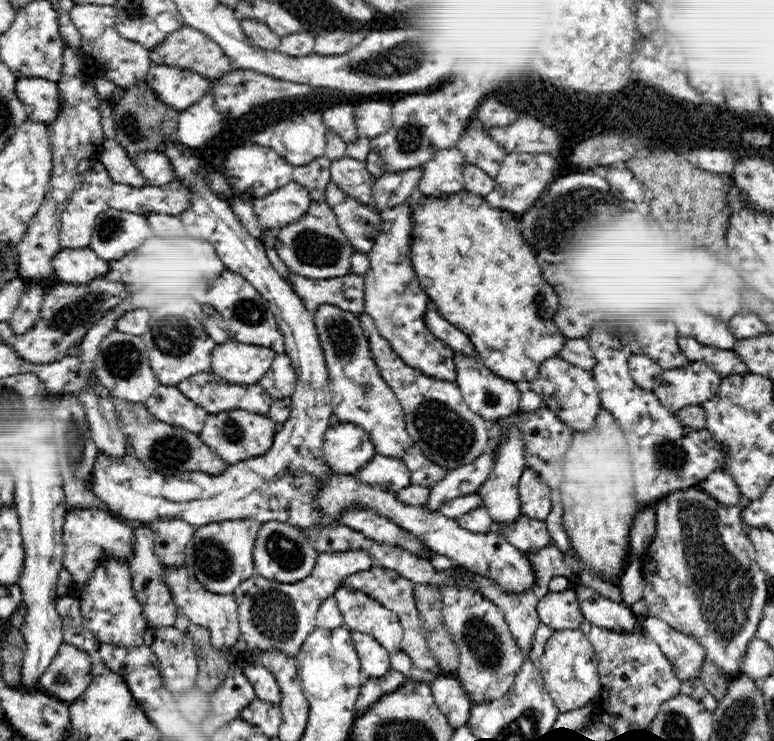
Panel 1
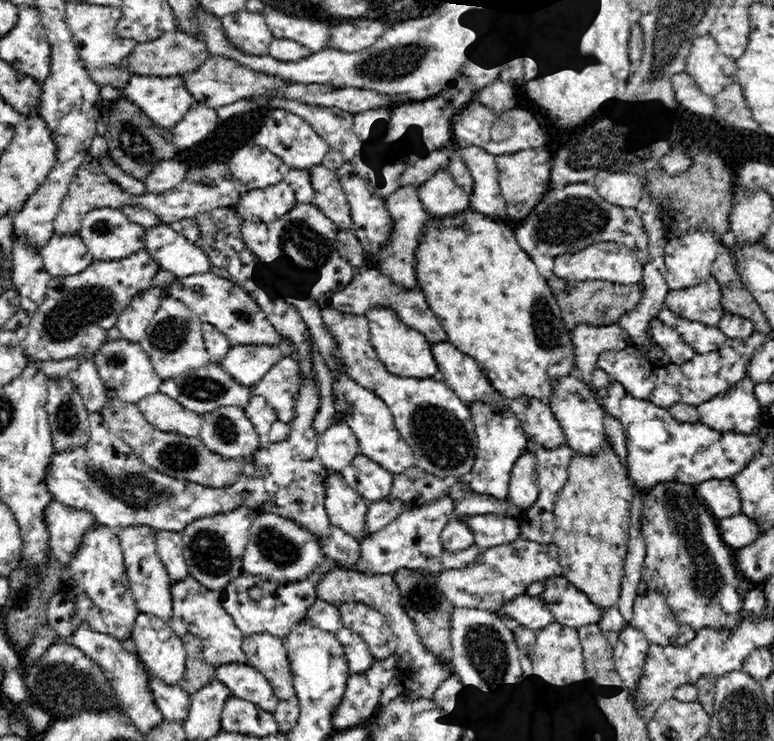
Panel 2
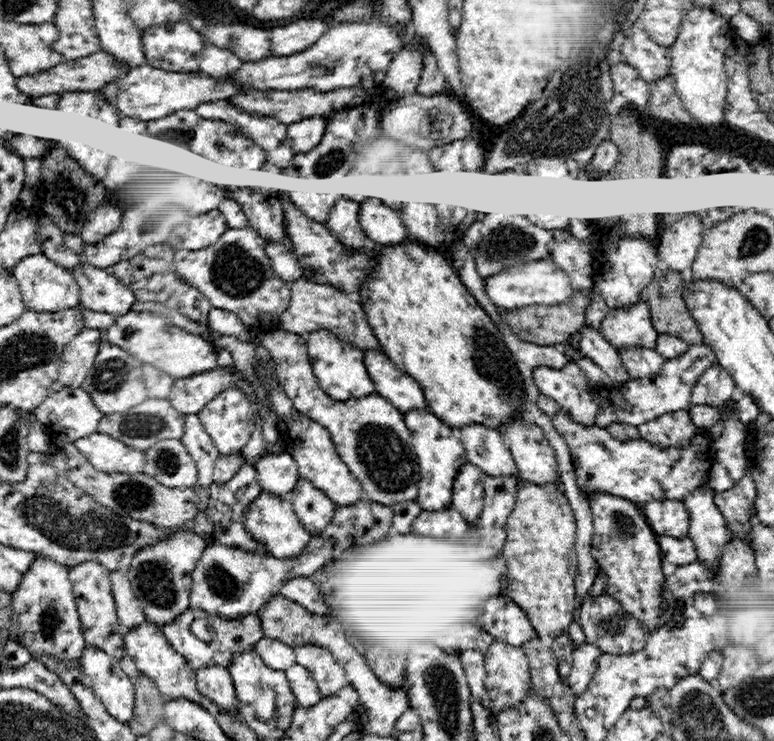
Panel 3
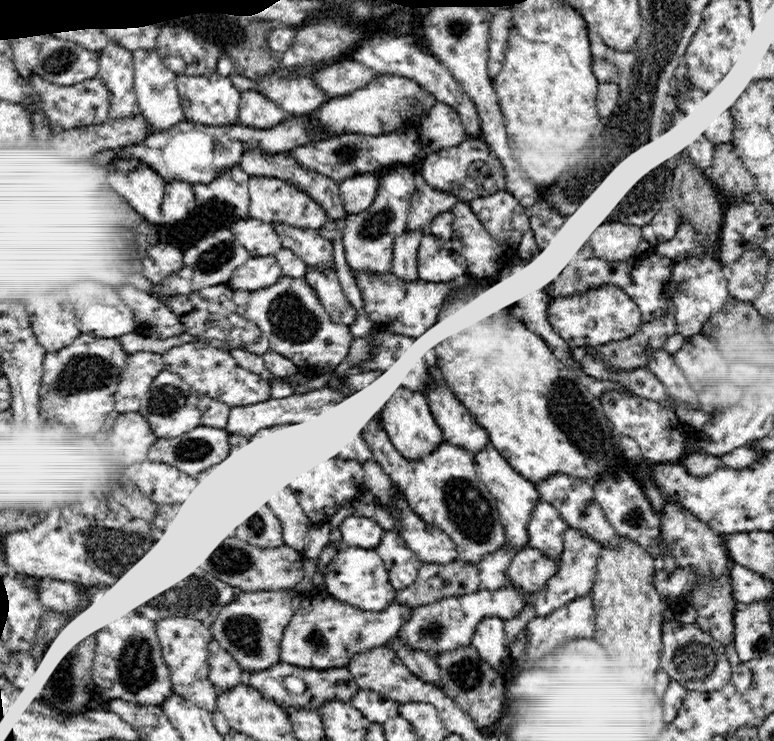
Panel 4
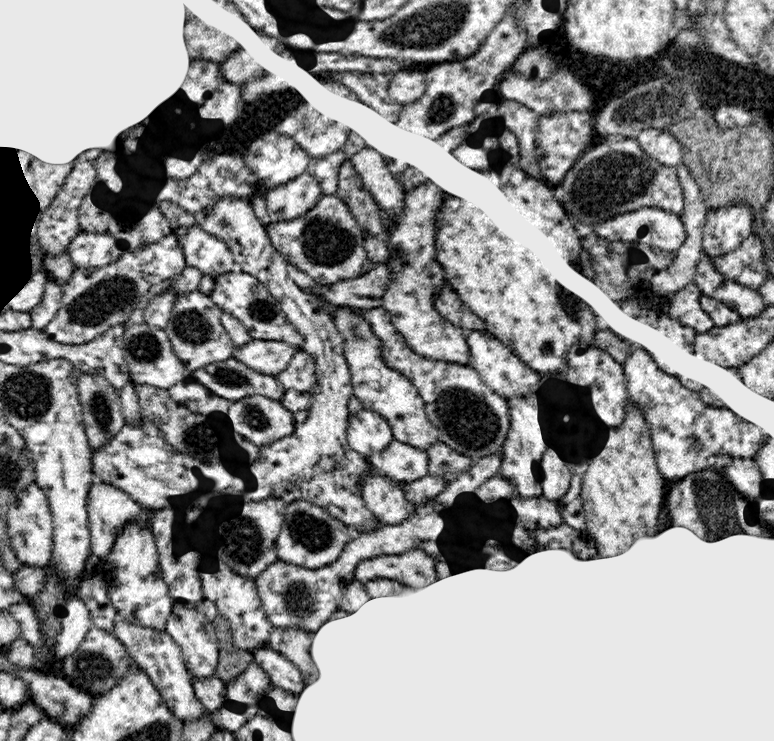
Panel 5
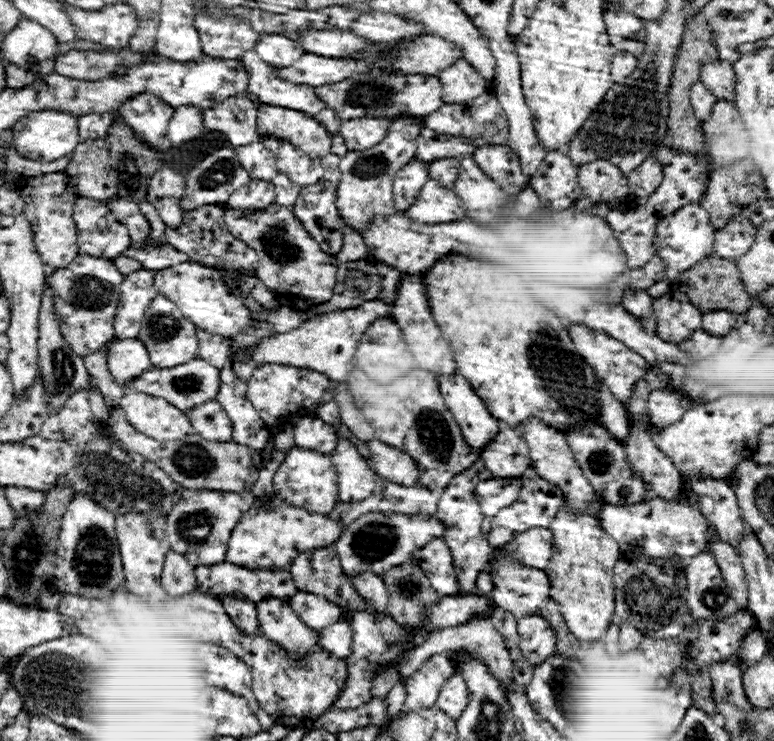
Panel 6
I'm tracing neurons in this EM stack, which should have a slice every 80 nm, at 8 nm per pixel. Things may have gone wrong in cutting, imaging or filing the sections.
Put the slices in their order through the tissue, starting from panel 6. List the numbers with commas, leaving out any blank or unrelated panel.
6, 4, 3, 2, 5, 1

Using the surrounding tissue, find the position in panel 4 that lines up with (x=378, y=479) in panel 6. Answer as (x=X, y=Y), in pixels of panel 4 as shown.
(x=419, y=564)

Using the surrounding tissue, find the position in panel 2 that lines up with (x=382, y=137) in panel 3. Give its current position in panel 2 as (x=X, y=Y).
(x=445, y=138)

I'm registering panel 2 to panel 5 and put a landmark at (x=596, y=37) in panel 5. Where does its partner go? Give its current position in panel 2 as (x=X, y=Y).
(x=558, y=81)

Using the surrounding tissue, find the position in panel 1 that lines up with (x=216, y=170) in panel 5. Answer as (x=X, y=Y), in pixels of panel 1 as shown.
(x=196, y=177)

